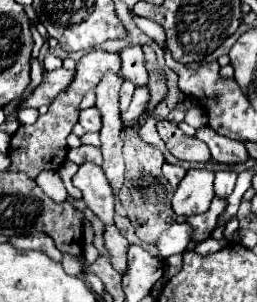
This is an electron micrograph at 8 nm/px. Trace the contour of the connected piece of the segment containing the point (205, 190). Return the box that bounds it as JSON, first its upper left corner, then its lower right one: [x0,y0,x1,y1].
[172,168,214,214]

